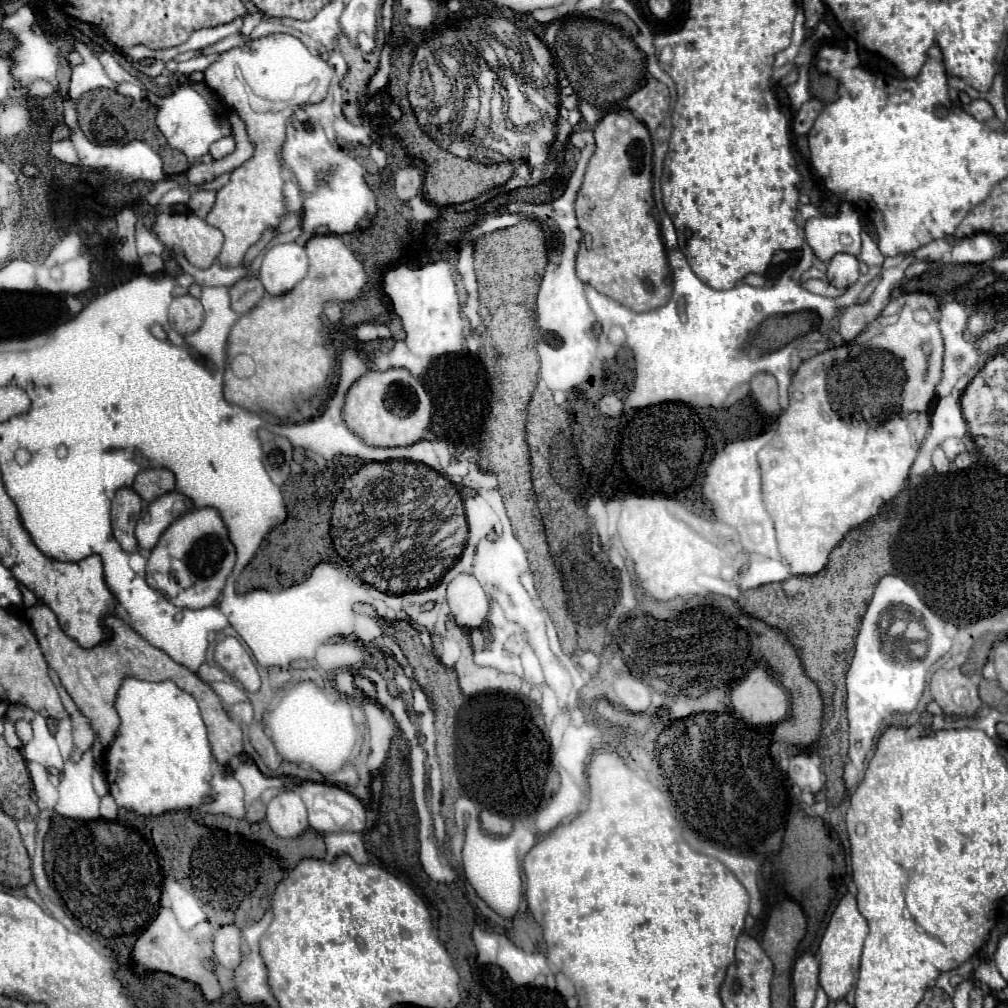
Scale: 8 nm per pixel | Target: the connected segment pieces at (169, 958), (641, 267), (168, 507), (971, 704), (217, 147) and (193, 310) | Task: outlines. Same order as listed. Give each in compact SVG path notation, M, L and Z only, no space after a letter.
M161 908L157 918L149 924L149 928L137 938L133 952L131 952L131 962L133 962L133 972L135 974L147 974L147 972L167 972L179 980L193 982L199 986L203 998L207 1002L215 1002L221 998L221 986L215 978L215 974L207 968L203 968L203 960L211 958L211 936L213 936L213 926L211 924L199 924L193 928L193 932L181 930L177 924L175 916L171 910Z
M619 110L605 114L603 120L595 126L595 142L591 138L591 132L585 134L587 144L581 150L577 168L573 170L563 196L551 204L553 218L563 234L569 234L573 228L577 228L579 220L583 240L577 252L577 276L585 284L597 288L601 294L625 304L635 312L661 308L669 302L673 290L673 276L659 226L651 214L653 146L649 130L629 110Z
M171 492L145 506L145 510L141 512L141 518L137 522L137 528L135 528L139 548L149 552L157 544L157 540L161 538L165 528L169 528L169 524L173 524L173 520L175 520L173 504L177 502L177 498L179 498L179 494Z
M959 666L939 668L931 678L931 694L949 718L973 716L981 706L977 684Z
M221 138L221 140L217 140L217 142L211 146L209 152L211 152L213 160L219 160L219 158L231 154L233 150L235 150L235 140L233 140L233 138Z
M189 294L173 298L173 302L169 306L169 320L171 320L175 332L179 332L181 336L193 334L203 322L203 306L197 298L193 298Z

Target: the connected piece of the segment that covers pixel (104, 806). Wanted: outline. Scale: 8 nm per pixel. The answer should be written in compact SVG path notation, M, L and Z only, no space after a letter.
M103 796L101 798L101 816L105 820L115 820L115 816L117 816L117 804L115 804L115 800L111 796Z

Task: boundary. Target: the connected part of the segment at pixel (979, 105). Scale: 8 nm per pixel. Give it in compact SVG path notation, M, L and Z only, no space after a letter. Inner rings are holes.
M973 100L969 104L969 112L973 114L973 118L977 118L981 122L987 122L989 118L995 116L995 112L993 112L993 108L991 108L991 104L987 100Z

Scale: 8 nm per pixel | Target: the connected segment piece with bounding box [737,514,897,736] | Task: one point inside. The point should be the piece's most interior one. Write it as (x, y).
(822, 622)

